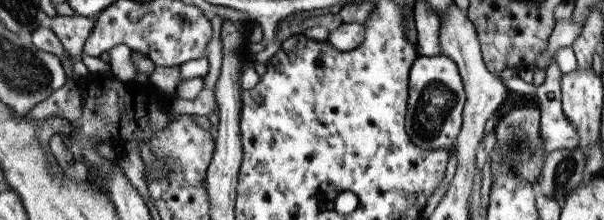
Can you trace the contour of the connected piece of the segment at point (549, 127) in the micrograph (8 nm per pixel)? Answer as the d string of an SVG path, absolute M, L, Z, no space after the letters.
M553 54L552 62L548 65L545 82L536 87L541 111L540 136L546 155L558 149L578 148L576 127L563 114L560 99L562 75Z

